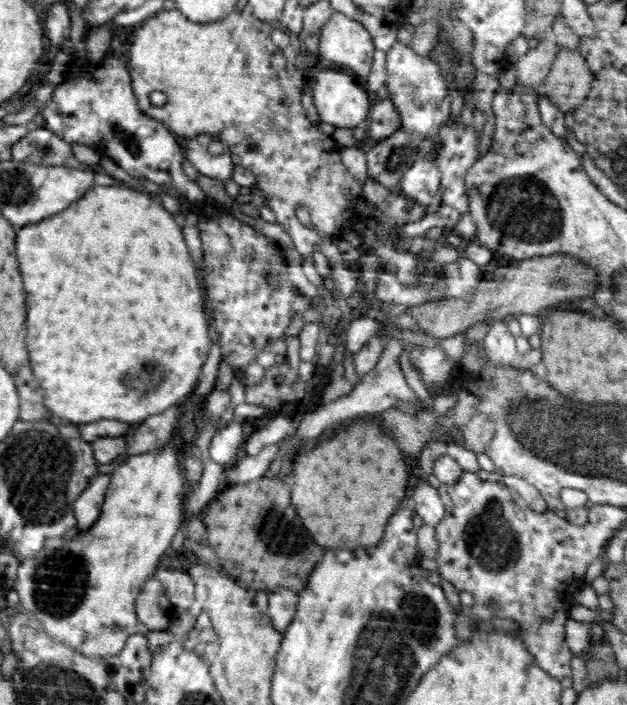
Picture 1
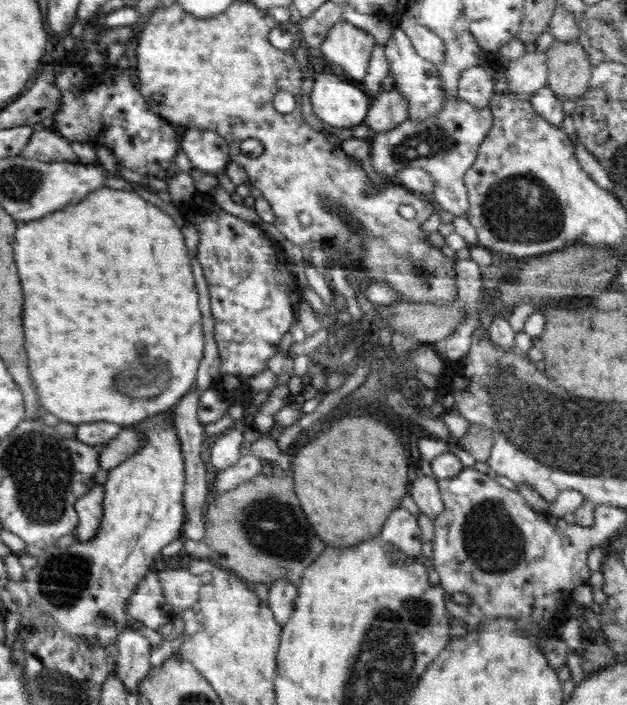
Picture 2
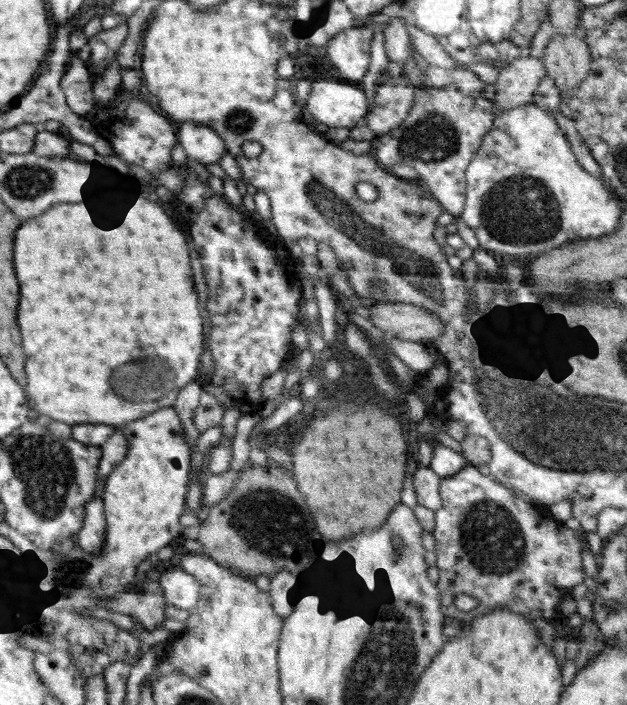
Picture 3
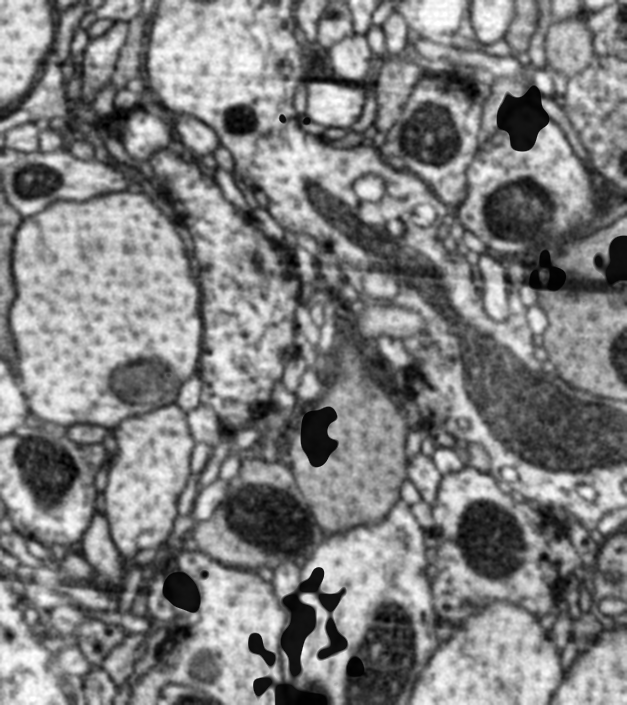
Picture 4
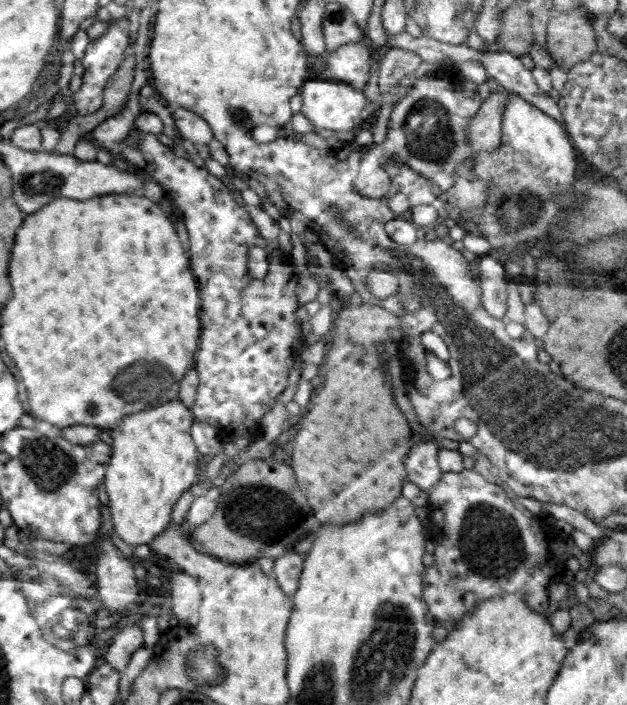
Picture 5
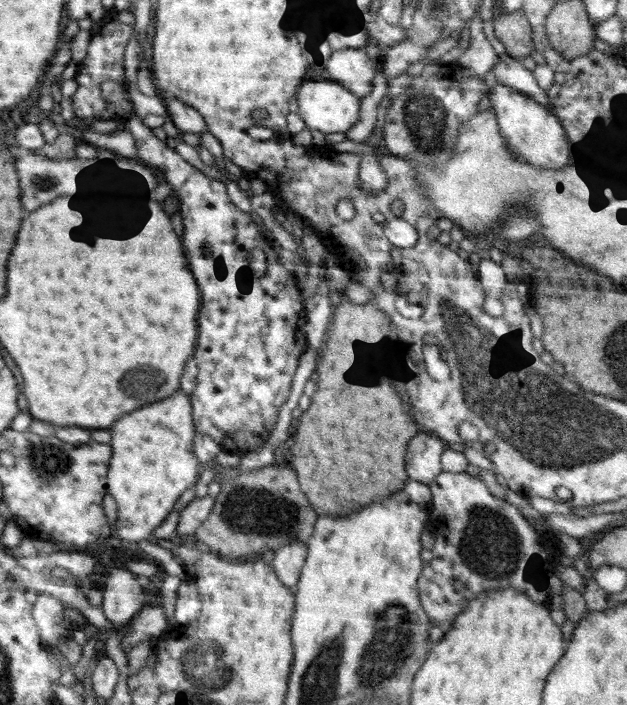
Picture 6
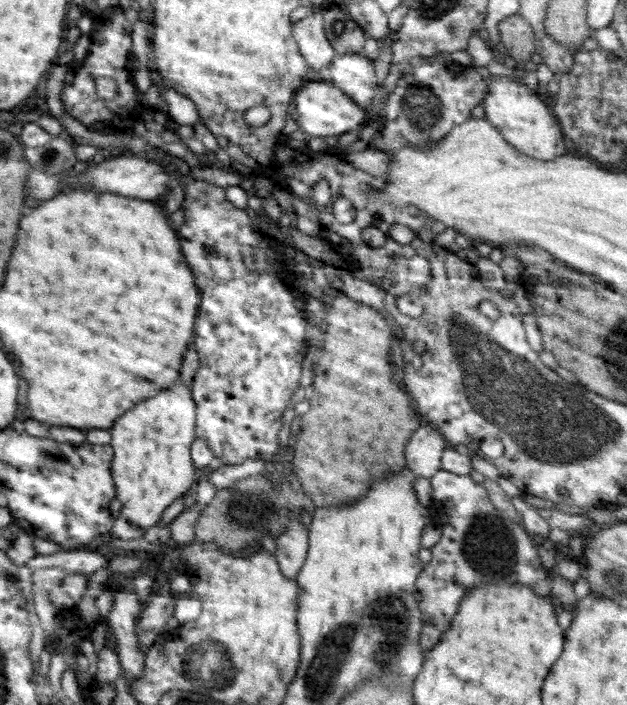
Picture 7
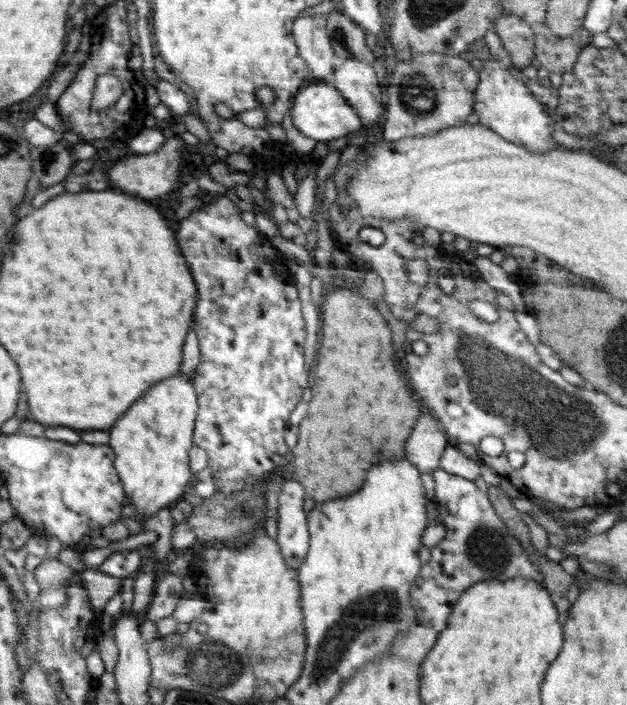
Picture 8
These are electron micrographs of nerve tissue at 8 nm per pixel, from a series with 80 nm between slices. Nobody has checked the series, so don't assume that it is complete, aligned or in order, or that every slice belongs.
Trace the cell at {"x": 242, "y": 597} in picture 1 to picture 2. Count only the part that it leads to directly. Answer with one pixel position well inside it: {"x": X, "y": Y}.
{"x": 236, "y": 651}

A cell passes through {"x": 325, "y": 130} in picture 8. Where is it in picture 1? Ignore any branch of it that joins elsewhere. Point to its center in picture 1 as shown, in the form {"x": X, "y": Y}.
{"x": 341, "y": 102}

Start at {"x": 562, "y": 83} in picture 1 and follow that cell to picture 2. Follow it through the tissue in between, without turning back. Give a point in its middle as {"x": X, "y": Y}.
{"x": 568, "y": 69}

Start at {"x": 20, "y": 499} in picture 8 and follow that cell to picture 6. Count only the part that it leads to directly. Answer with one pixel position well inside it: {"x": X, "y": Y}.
{"x": 56, "y": 491}

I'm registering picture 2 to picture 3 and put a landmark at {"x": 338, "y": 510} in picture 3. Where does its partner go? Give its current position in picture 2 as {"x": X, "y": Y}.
{"x": 338, "y": 510}

